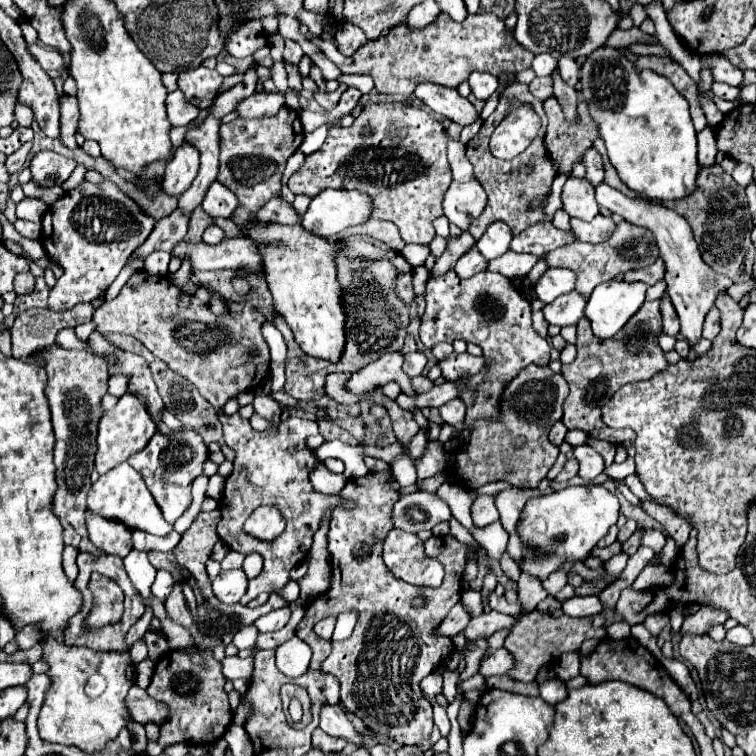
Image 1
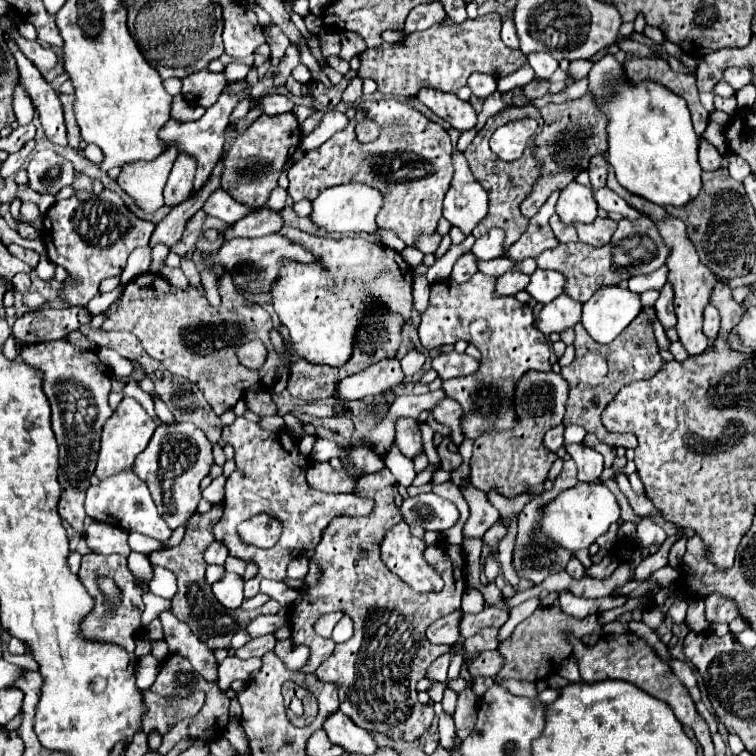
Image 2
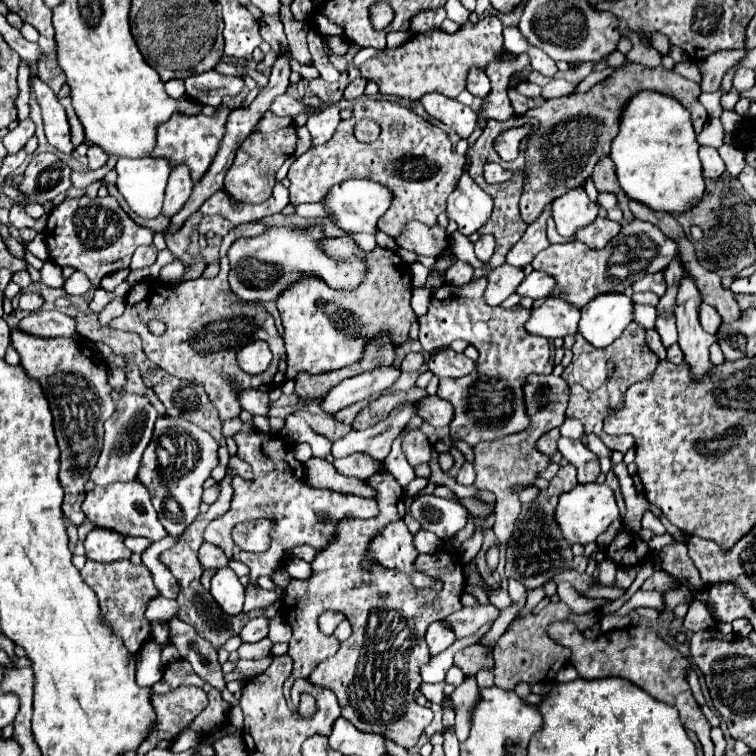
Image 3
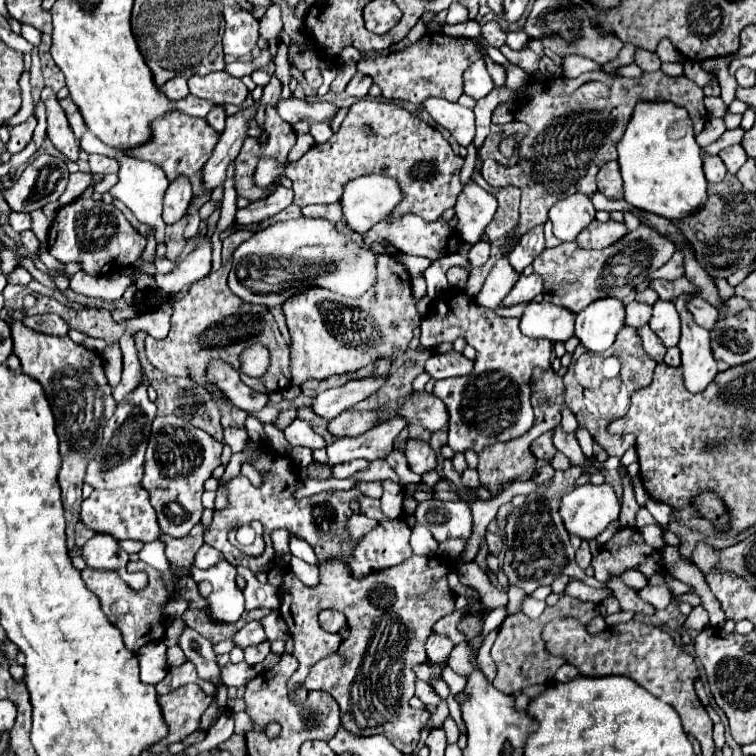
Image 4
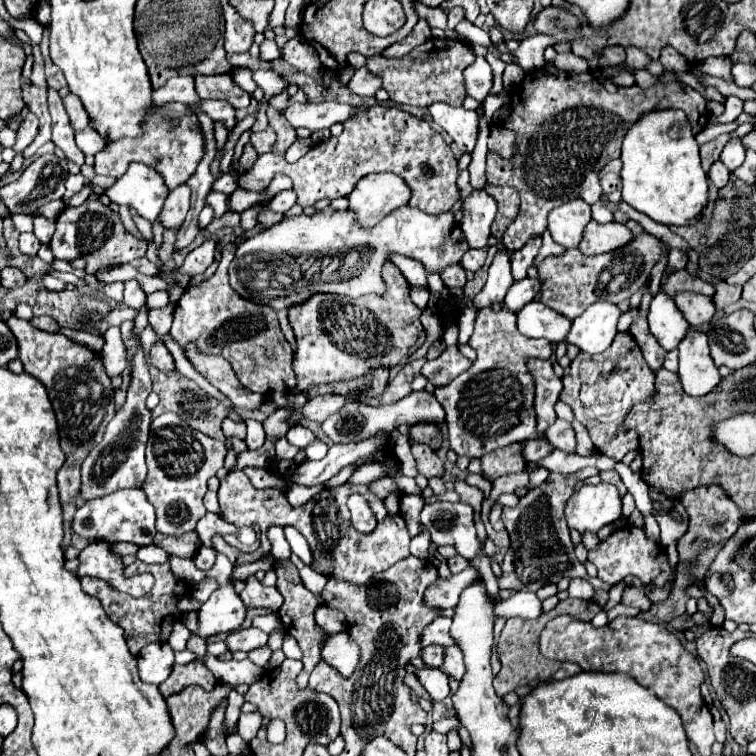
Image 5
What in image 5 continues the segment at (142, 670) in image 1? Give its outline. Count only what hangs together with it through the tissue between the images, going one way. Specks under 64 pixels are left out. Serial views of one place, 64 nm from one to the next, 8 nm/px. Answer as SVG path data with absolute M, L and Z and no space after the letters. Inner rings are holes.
M148 644L138 654L138 676L146 684L162 684L174 666L174 650L164 644Z

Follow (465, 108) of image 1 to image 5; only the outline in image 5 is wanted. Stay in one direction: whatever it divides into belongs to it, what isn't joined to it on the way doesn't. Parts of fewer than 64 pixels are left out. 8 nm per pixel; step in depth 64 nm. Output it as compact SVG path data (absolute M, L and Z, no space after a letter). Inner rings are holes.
M432 104L428 108L432 120L442 126L448 136L456 142L460 152L472 154L478 140L478 114L460 108L452 108L448 104Z

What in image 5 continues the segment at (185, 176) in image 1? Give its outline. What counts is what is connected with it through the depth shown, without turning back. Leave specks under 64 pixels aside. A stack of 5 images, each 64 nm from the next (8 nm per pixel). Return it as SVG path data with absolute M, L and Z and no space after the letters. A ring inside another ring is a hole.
M186 184L170 190L168 200L164 202L164 208L160 212L160 224L164 228L178 230L190 210L190 188Z

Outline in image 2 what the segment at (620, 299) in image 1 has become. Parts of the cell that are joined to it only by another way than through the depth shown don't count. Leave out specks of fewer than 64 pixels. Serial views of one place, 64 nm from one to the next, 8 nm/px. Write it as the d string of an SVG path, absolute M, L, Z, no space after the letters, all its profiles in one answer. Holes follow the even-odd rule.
M600 288L582 306L582 326L598 344L610 344L642 310L640 296L628 288Z

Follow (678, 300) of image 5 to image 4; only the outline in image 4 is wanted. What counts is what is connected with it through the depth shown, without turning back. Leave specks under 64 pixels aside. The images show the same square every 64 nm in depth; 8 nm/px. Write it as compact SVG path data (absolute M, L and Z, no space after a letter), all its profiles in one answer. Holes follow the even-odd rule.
M692 296L690 302L686 304L686 310L692 314L694 322L706 330L712 330L714 324L716 324L716 318L718 318L718 310L706 302L704 298L700 296Z

